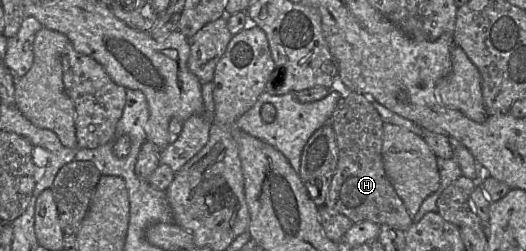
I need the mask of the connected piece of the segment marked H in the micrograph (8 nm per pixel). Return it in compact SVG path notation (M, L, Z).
M345 91L332 115L331 125L336 134L338 163L324 205L347 216L353 223L371 221L406 231L413 220L385 173L382 157L384 121L373 106L372 100L357 92Z

